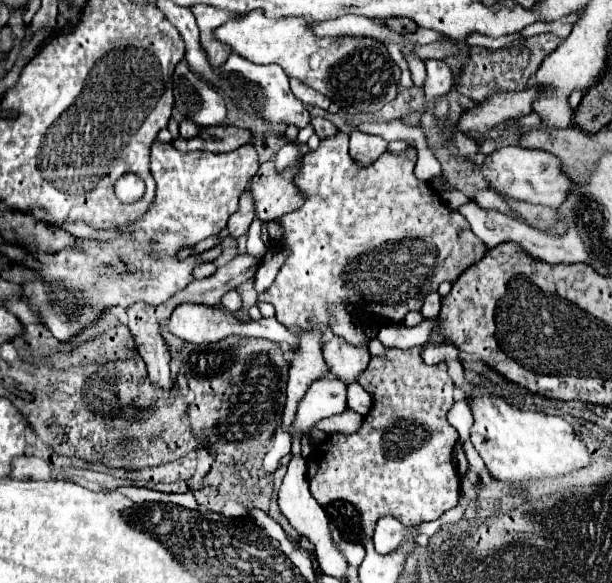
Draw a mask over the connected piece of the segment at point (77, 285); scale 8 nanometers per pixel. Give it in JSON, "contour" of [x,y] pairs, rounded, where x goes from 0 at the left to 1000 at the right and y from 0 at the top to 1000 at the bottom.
{"contour":[[[278,244],[248,247],[245,264],[245,295],[255,309],[255,340],[245,350],[242,364],[209,391],[193,391],[199,398],[196,408],[180,415],[163,412],[134,412],[127,408],[127,425],[108,425],[92,436],[56,432],[56,439],[72,453],[65,463],[65,480],[42,484],[36,491],[39,508],[65,528],[65,542],[82,563],[82,569],[108,587],[114,576],[127,573],[137,559],[150,556],[157,542],[176,525],[209,528],[219,518],[239,521],[265,521],[297,494],[304,494],[314,477],[314,460],[324,453],[317,439],[307,439],[301,449],[288,446],[284,436],[301,422],[317,422],[337,405],[350,405],[369,391],[373,374],[389,360],[389,340],[399,333],[408,305],[418,298],[425,278],[412,247],[399,247],[389,257],[373,264],[346,264],[346,261],[291,261]]]}

